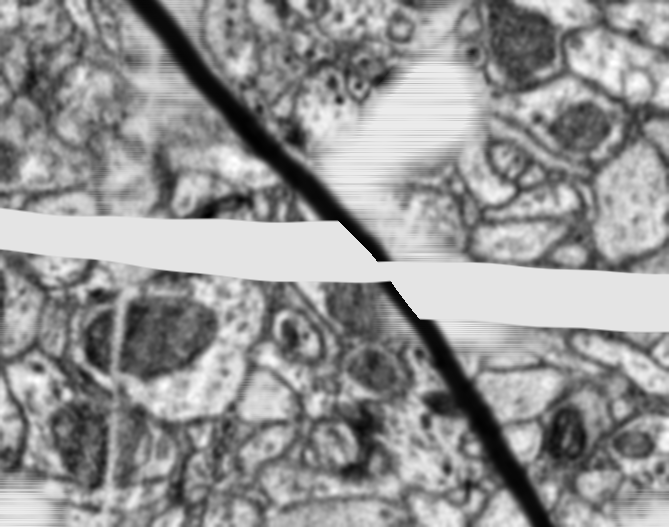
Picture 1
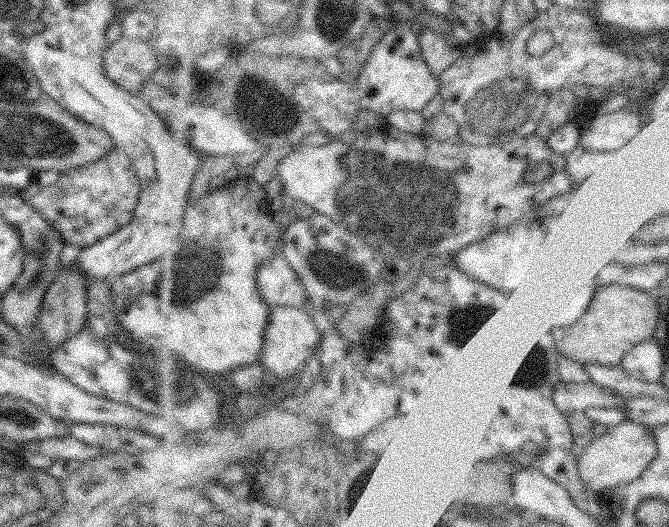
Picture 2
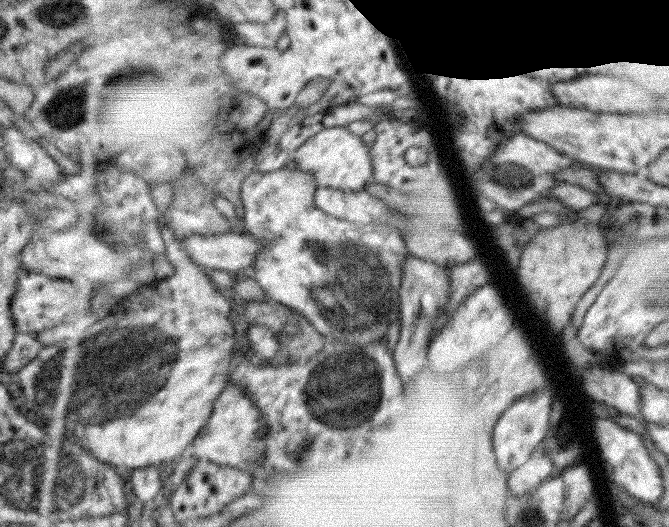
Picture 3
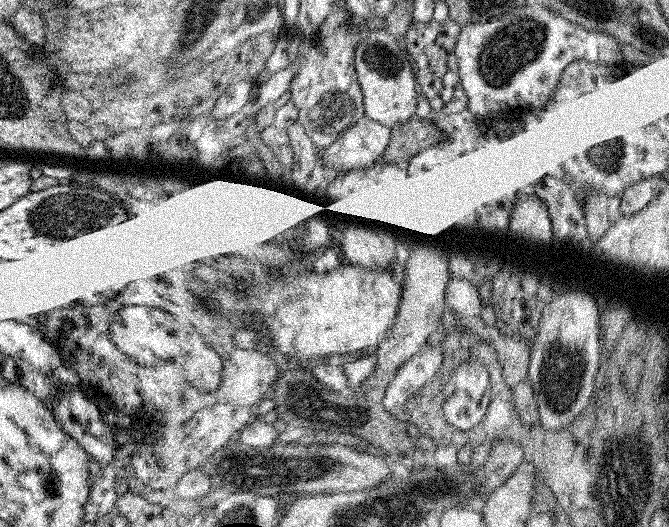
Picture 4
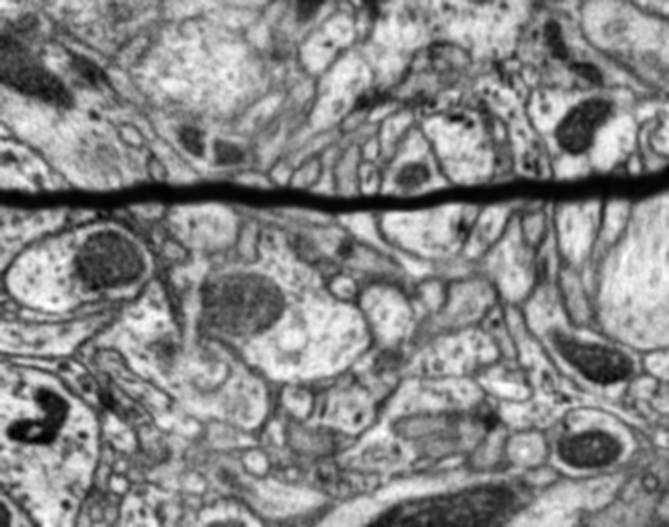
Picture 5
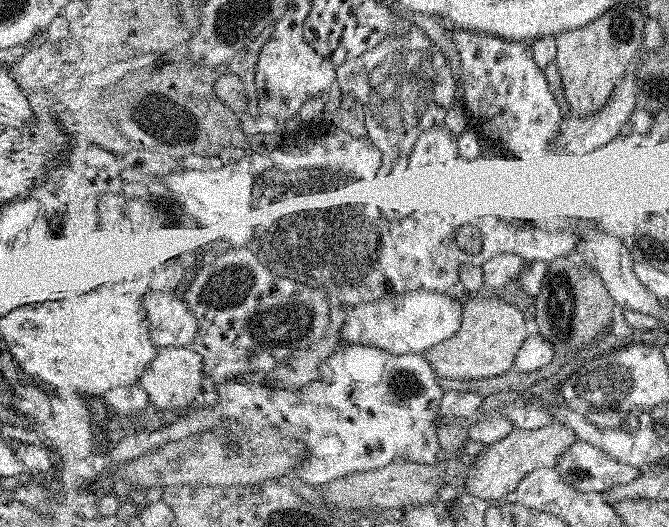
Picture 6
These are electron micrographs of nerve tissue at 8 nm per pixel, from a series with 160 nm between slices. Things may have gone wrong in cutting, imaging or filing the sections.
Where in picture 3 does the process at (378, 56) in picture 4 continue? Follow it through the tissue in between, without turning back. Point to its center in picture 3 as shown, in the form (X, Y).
(342, 163)

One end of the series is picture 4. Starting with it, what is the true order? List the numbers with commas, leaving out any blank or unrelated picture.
4, 5, 3, 1, 2, 6

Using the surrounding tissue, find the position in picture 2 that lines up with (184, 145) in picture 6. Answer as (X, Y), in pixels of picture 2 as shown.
(272, 131)

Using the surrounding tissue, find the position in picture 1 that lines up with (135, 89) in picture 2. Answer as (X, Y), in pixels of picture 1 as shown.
(103, 93)

